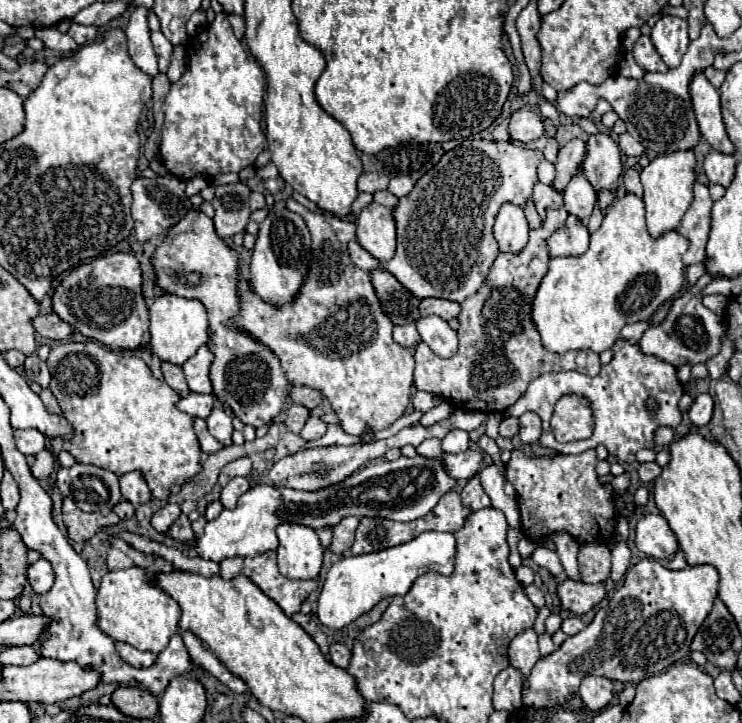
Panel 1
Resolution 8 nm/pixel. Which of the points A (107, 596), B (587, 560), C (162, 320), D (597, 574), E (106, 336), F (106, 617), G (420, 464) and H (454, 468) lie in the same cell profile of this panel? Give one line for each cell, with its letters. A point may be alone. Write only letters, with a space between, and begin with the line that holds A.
A F
B D
C
E
G
H

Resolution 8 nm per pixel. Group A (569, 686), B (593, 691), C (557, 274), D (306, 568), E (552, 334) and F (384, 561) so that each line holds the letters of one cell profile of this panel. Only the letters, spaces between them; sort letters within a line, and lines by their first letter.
A
B
C E
D
F

